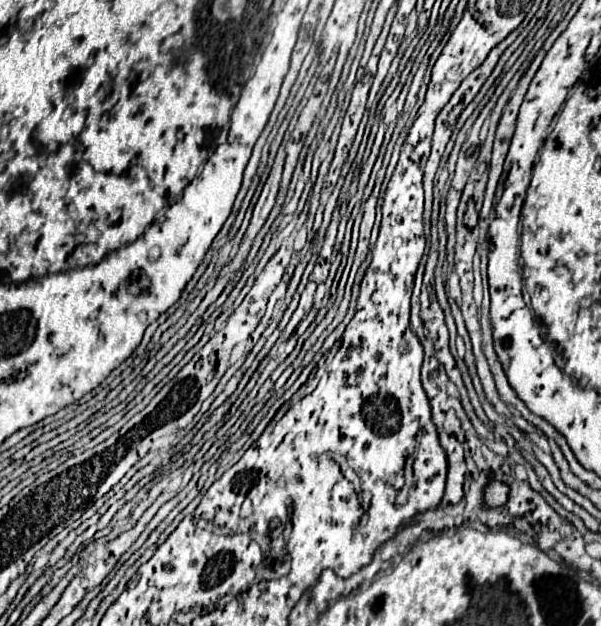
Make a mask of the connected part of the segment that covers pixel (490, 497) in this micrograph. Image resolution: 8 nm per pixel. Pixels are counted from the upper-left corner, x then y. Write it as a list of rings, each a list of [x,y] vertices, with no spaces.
[[[488,479],[488,487],[484,487],[484,503],[488,503],[488,507],[500,507],[500,503],[508,503],[508,491],[508,483]]]

